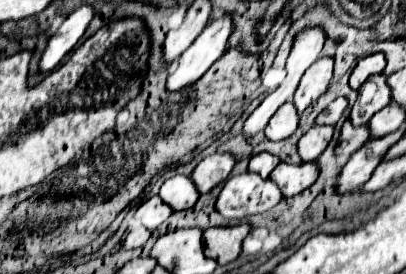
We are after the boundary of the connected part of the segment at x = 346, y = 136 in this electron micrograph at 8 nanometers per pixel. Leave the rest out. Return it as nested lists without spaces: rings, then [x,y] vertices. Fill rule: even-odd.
[[[348,120],[344,122],[340,136],[338,136],[338,144],[334,148],[336,160],[338,164],[344,164],[350,154],[354,154],[354,150],[358,150],[366,140],[370,140],[370,132],[366,126],[352,126]]]

